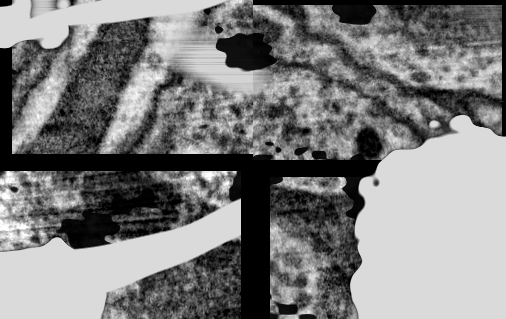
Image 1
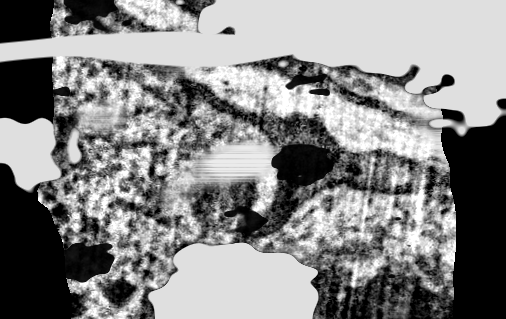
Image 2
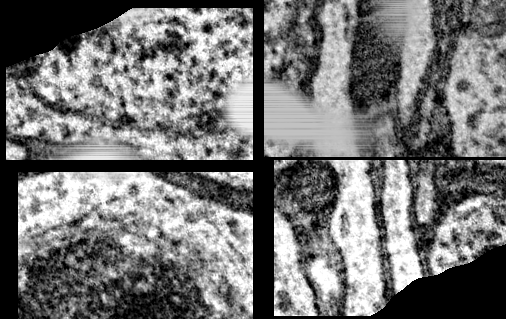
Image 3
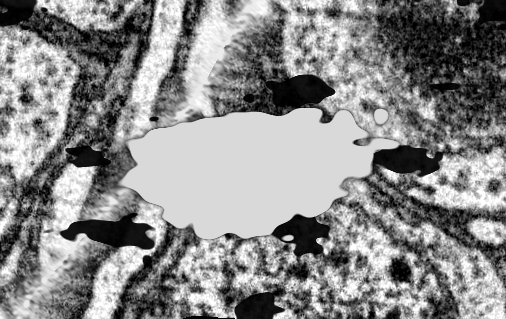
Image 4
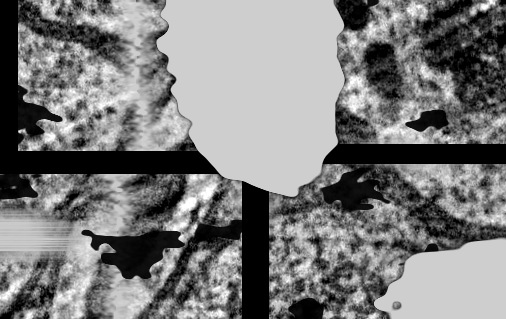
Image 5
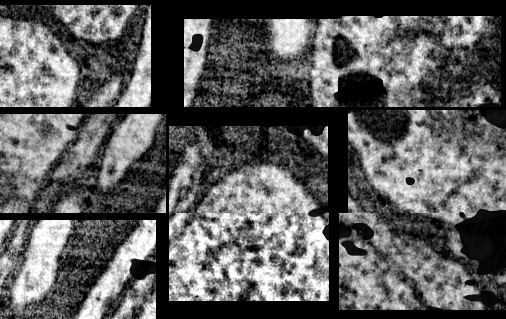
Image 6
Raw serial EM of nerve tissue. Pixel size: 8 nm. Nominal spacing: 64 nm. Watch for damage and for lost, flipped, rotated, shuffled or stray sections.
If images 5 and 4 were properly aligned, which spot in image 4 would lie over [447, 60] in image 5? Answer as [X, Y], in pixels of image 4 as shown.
[429, 56]

